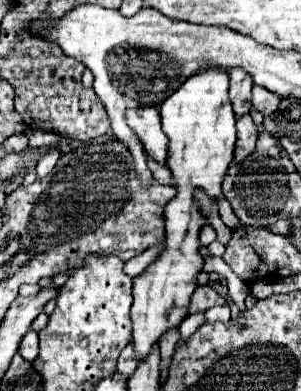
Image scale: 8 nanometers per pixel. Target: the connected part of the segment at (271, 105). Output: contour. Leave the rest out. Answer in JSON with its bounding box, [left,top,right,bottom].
[252,86,280,116]

